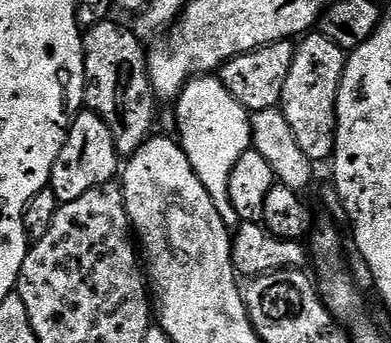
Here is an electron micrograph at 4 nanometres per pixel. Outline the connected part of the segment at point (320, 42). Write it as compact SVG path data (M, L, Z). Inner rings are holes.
M307 34L297 41L292 70L284 78L280 109L292 128L296 143L313 162L329 161L338 129L338 91L346 69L347 53L321 34Z

